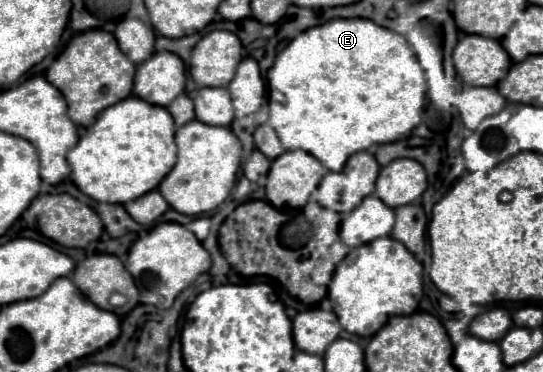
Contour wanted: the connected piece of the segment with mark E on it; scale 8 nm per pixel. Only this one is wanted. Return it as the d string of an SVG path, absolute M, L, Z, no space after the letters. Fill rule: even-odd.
M334 19L334 21L324 23L324 25L310 27L310 29L306 29L304 33L300 33L296 39L292 39L292 41L286 45L286 49L282 49L282 51L278 53L278 57L276 57L274 65L272 65L272 69L270 69L268 75L266 75L266 77L268 77L268 87L270 87L270 89L278 89L278 91L284 93L284 97L286 97L284 103L278 103L278 101L270 101L270 103L268 103L268 107L270 107L270 119L268 119L268 123L270 123L270 127L278 133L278 137L280 137L282 145L284 145L284 149L292 149L292 151L294 151L294 149L304 149L304 151L308 151L310 155L318 157L318 161L322 161L322 165L326 165L328 171L340 171L340 169L344 167L346 159L348 159L352 153L366 151L366 149L370 149L372 145L398 141L398 139L406 137L406 135L420 123L426 93L424 93L424 89L422 89L422 85L420 85L422 81L420 81L420 77L418 77L418 71L422 71L422 69L418 69L418 63L414 65L414 53L412 53L408 41L406 41L402 35L398 35L398 33L394 33L394 31L390 31L390 29L372 23L370 19Z

